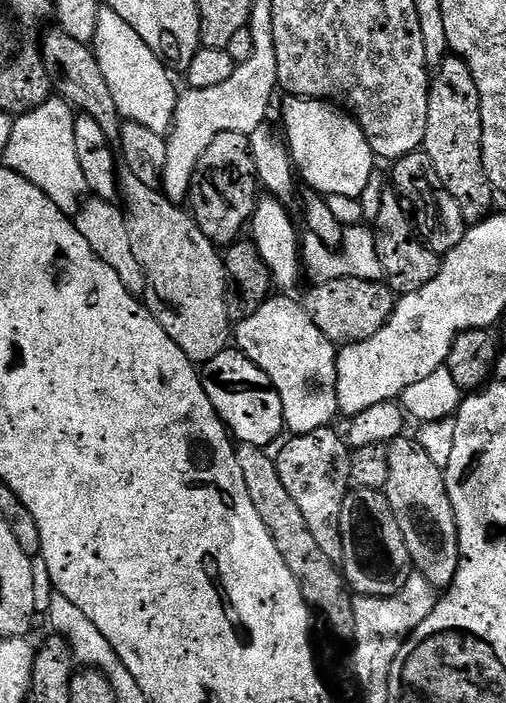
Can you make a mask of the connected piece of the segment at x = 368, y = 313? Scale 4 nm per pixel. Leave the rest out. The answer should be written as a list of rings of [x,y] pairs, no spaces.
[[[349,274],[340,276],[337,280],[325,280],[312,286],[316,288],[310,289],[305,296],[302,296],[304,309],[314,322],[314,326],[318,326],[318,330],[322,330],[322,334],[326,334],[326,338],[330,338],[337,346],[361,344],[363,340],[370,338],[387,322],[388,313],[394,307],[394,293],[387,284],[360,276]]]

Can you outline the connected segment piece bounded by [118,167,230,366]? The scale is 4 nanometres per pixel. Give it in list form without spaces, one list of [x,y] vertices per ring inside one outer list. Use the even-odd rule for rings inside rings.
[[[125,167],[118,172],[118,200],[122,205],[126,230],[129,231],[131,249],[145,278],[144,303],[154,314],[158,326],[170,334],[178,350],[182,350],[193,364],[202,366],[210,358],[226,351],[230,344],[226,273],[221,249],[206,238],[206,234],[202,234],[191,211],[168,199],[159,187],[146,186],[146,182],[134,178],[134,174]]]

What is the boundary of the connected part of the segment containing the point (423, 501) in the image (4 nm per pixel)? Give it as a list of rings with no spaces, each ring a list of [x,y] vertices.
[[[405,434],[397,440],[389,440],[386,447],[390,462],[390,478],[382,489],[390,502],[394,518],[398,518],[398,527],[402,529],[402,538],[406,538],[406,550],[410,550],[412,567],[437,590],[447,590],[454,582],[460,565],[460,543],[458,526],[454,518],[454,506],[446,490],[444,470],[434,466],[434,458],[426,454],[419,439]]]

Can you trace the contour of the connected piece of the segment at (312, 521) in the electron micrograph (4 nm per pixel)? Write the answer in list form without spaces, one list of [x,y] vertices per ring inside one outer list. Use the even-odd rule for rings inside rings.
[[[335,427],[319,428],[310,434],[292,436],[279,445],[280,453],[275,453],[274,459],[278,478],[282,478],[282,486],[286,486],[290,498],[302,510],[302,518],[306,518],[306,526],[322,549],[326,558],[343,561],[342,530],[342,502],[350,491],[350,458],[352,453],[348,441],[343,435],[335,432]]]

